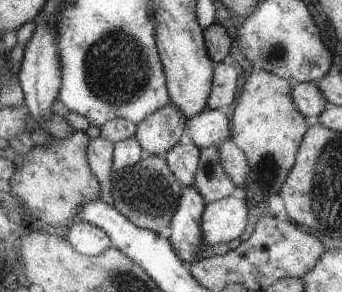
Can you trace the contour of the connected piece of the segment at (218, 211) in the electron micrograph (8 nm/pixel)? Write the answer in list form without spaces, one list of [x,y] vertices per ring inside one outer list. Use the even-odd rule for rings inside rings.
[[[241,193],[208,203],[202,221],[204,245],[229,243],[241,237],[247,229],[249,213],[250,205]]]

